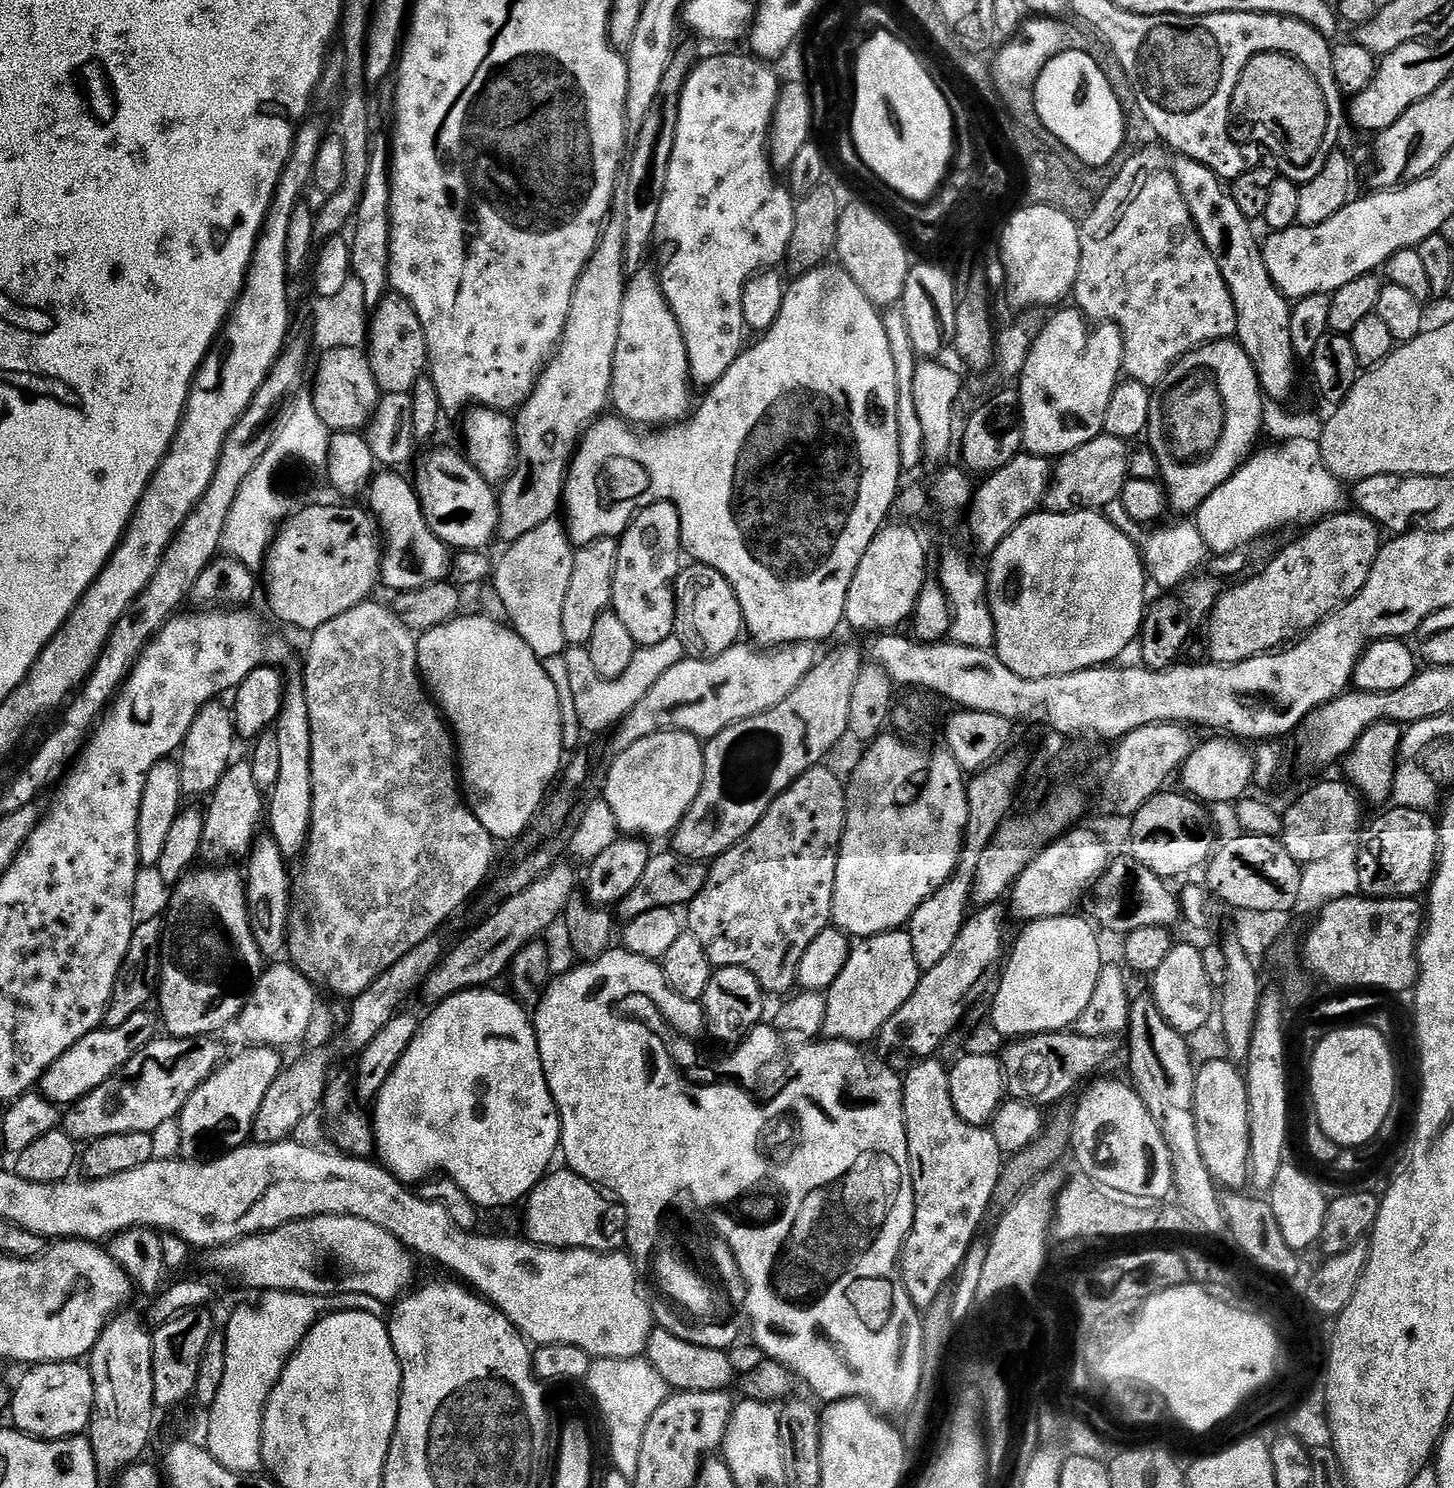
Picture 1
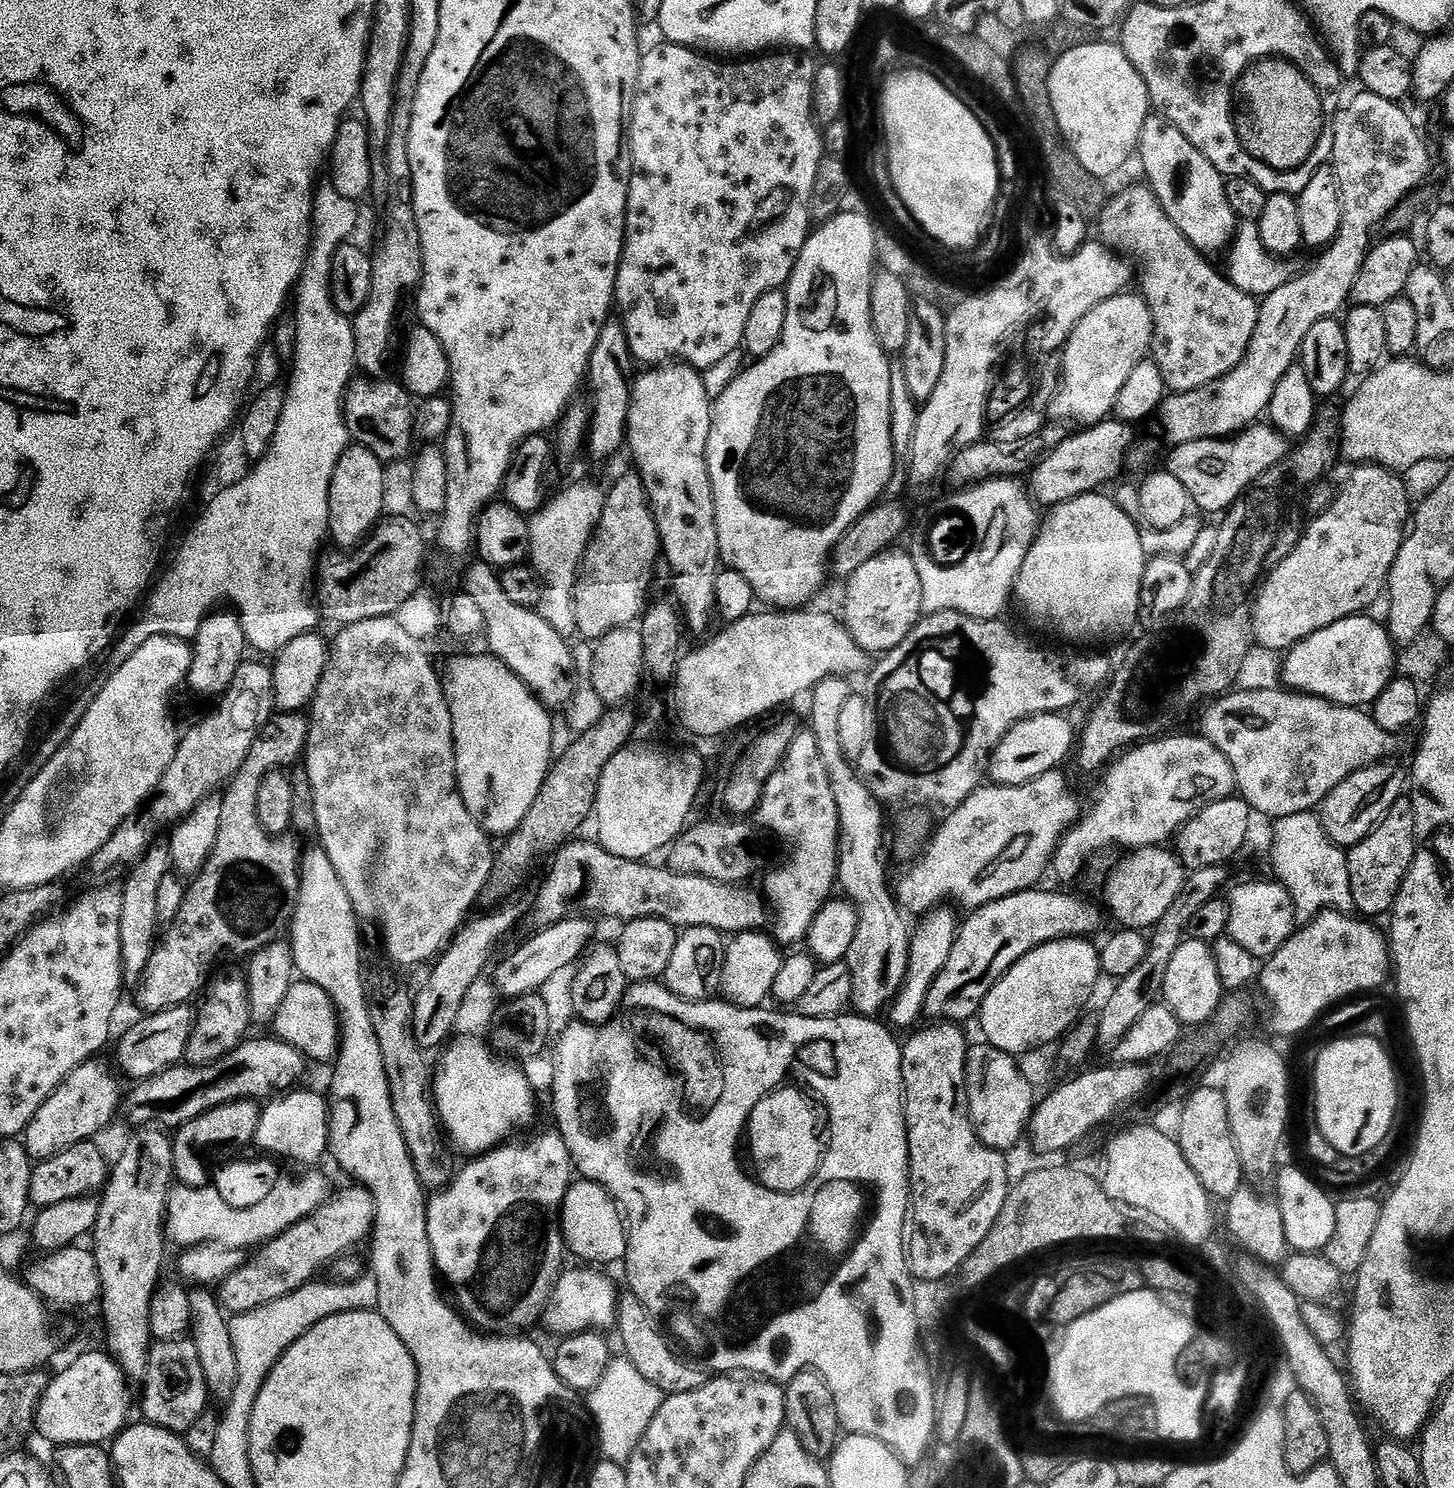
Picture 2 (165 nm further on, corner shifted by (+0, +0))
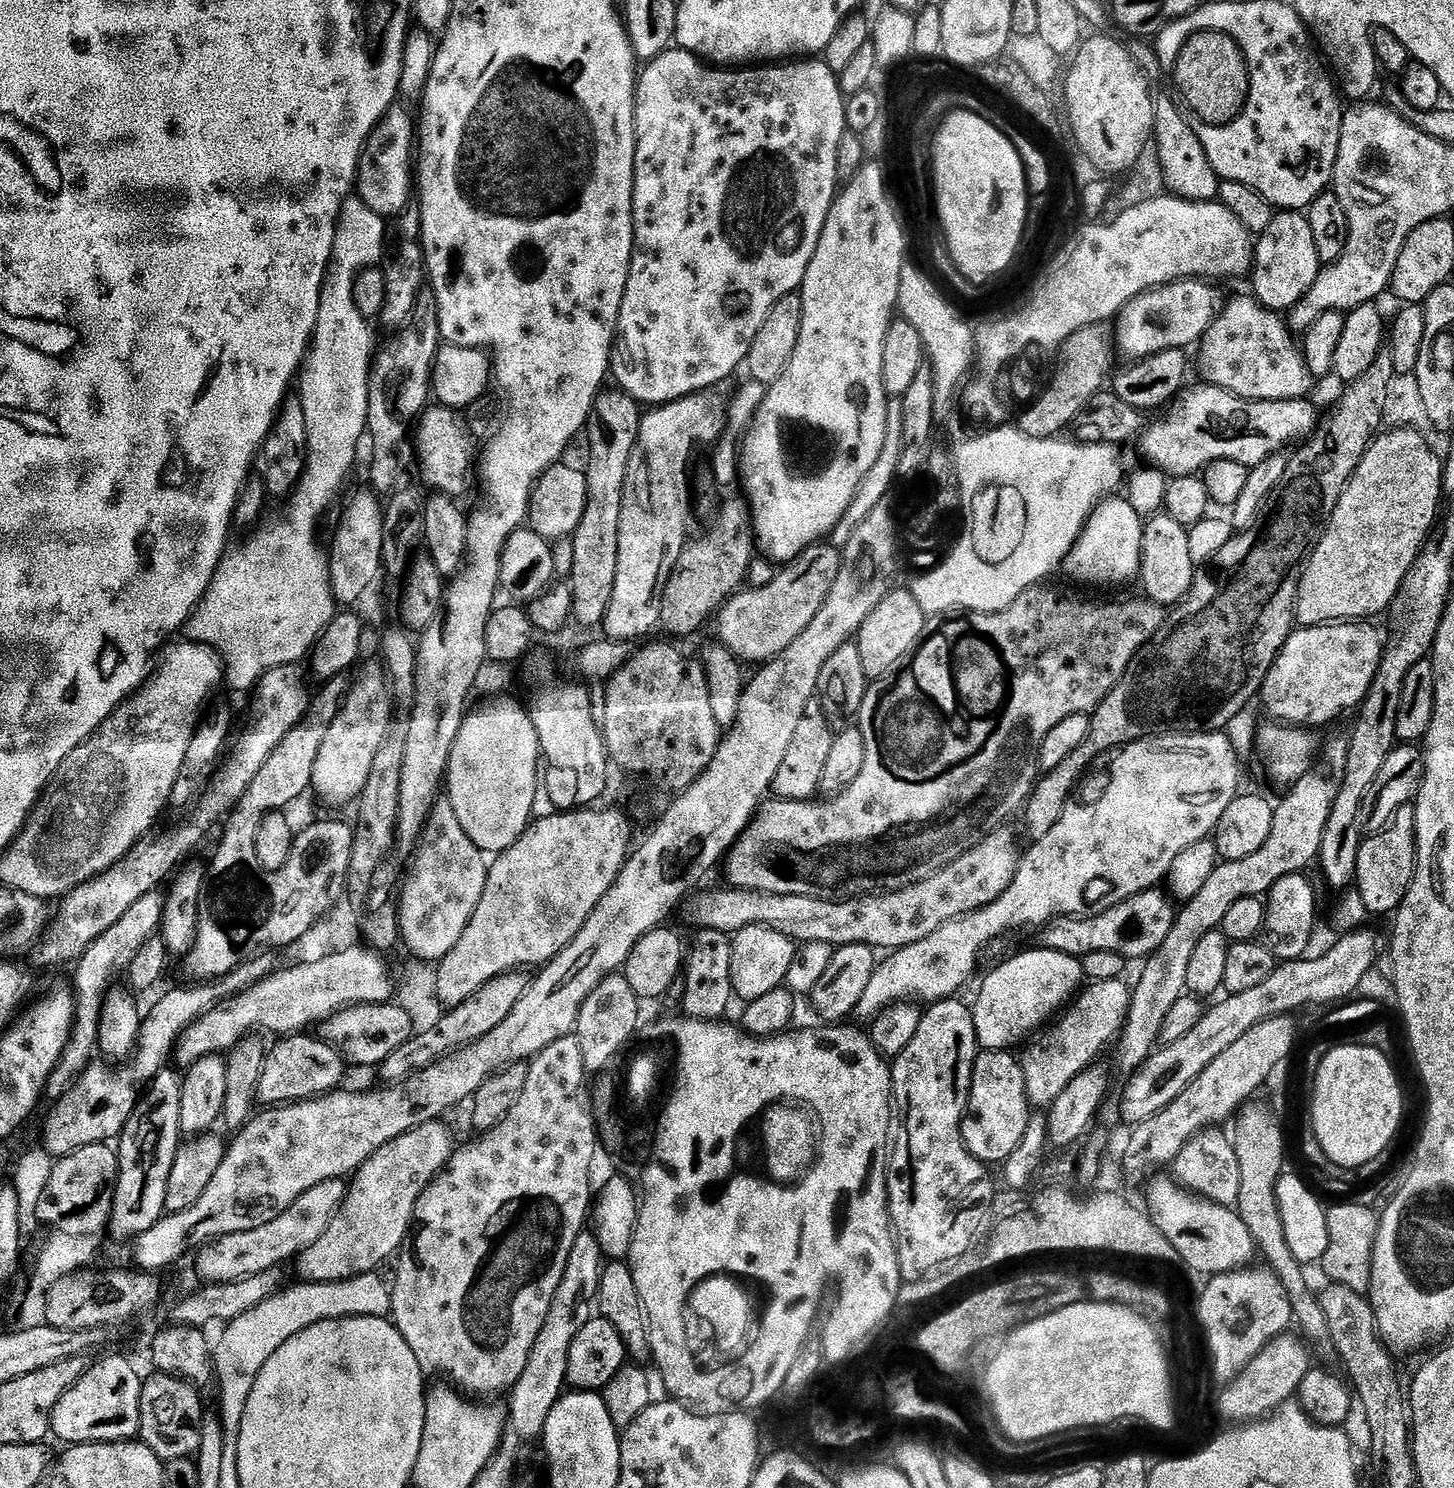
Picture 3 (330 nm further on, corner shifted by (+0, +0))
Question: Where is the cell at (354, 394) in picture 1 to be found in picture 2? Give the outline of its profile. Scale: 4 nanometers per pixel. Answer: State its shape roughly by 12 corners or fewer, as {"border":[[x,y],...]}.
{"border":[[360,378],[344,425],[384,466],[407,458],[416,420],[403,383]]}

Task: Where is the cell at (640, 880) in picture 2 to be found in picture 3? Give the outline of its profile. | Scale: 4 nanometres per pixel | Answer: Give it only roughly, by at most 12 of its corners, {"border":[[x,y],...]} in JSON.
{"border":[[1001,826],[900,892],[858,900],[729,887],[705,929],[764,925],[800,944],[895,950],[1003,894]]}

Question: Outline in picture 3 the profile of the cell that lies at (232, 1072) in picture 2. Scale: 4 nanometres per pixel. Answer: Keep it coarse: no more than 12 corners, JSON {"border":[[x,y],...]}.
{"border":[[312,1034],[267,1049],[259,1103],[325,1096],[345,1083],[339,1047]]}

